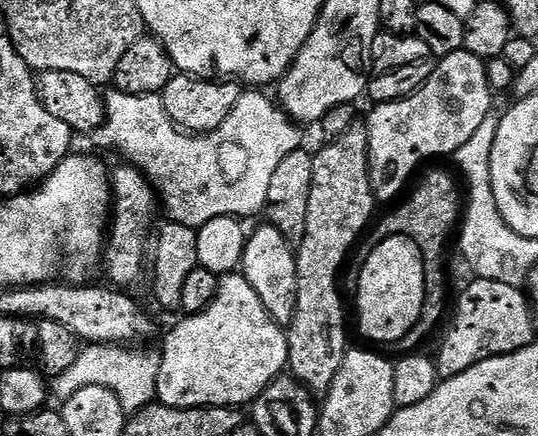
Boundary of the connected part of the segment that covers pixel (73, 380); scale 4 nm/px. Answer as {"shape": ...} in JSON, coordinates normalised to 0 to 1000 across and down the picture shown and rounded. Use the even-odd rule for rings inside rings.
{"shape":[[[160,789],[147,805],[141,830],[119,858],[99,865],[97,908],[102,920],[113,922],[134,913],[141,894],[156,894],[156,885],[193,885],[204,890],[223,913],[223,931],[238,950],[258,945],[262,936],[273,936],[288,924],[294,897],[296,810],[286,807],[242,807],[240,796],[217,789]]]}

